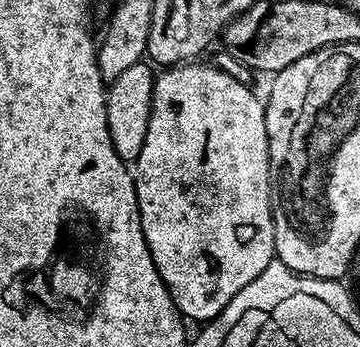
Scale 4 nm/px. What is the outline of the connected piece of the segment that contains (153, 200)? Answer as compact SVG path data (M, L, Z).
M188 60L171 64L156 73L151 97L149 132L145 132L145 144L141 144L141 152L133 163L141 228L149 252L153 256L153 264L157 264L157 272L169 288L180 314L184 319L191 321L192 318L193 321L199 322L198 324L206 324L218 316L225 304L229 304L229 300L233 300L233 296L237 296L237 292L241 292L241 288L245 288L249 280L257 280L257 276L261 276L261 272L265 272L265 268L275 258L275 225L271 211L271 153L267 143L264 103L260 95L258 98L254 94L251 86L233 80L233 76L221 72L221 68L217 68L210 61L203 61Z

